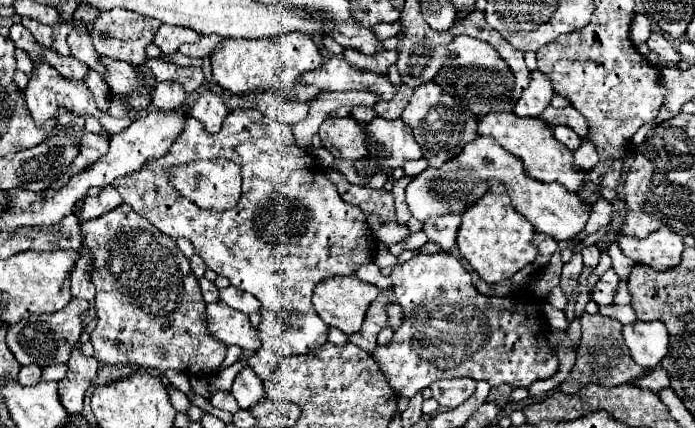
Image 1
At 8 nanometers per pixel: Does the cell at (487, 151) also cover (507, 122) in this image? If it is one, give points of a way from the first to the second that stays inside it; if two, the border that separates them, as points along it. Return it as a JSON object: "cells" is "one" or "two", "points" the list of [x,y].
{"cells":"two","points":[[477,134],[491,137],[493,142],[500,145],[502,149],[521,159],[524,162],[526,173],[529,173],[530,177],[535,179]]}

